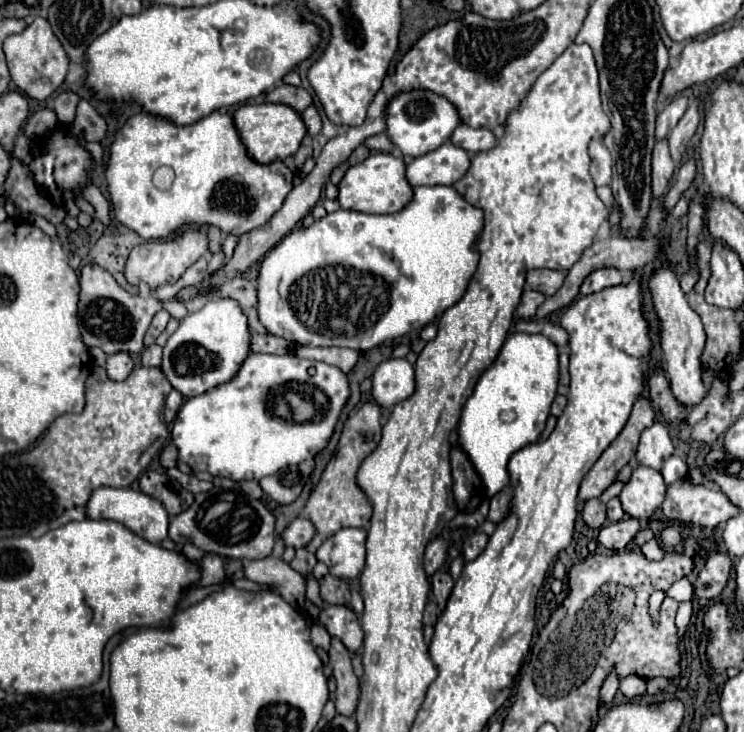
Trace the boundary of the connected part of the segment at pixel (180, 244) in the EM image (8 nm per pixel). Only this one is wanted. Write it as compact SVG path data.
M186 230L174 240L150 240L130 252L126 262L126 278L132 284L138 284L142 280L150 286L150 290L156 290L162 284L174 284L188 266L192 266L200 256L204 256L204 252L208 252L208 236L200 230Z

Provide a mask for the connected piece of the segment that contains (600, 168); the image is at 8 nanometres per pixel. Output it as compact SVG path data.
M592 138L590 146L588 146L592 164L590 164L590 176L594 180L596 186L604 186L610 184L610 176L612 176L612 158L610 152L606 150L606 146L602 144L602 140Z

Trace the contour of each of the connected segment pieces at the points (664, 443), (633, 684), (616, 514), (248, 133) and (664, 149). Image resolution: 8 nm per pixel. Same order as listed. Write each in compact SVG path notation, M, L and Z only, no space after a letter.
M656 422L654 426L650 426L642 432L642 438L640 438L640 444L636 450L636 460L642 466L660 470L662 462L666 458L670 458L672 452L674 452L674 446L672 446L666 424Z
M630 674L626 678L620 680L620 692L626 696L626 698L636 698L640 694L646 692L646 680L636 676L636 674Z
M612 498L610 502L608 502L608 520L610 522L618 522L618 520L622 520L624 518L624 510L622 510L622 506L620 506L620 500L618 498Z
M270 102L240 106L234 112L234 126L240 134L242 144L246 146L248 156L258 164L270 164L274 160L284 160L292 156L306 136L306 128L298 112L294 112L290 106Z
M664 138L664 140L656 142L654 154L652 154L652 192L654 192L654 198L660 198L666 192L674 170L676 170L676 164L670 158L668 140Z

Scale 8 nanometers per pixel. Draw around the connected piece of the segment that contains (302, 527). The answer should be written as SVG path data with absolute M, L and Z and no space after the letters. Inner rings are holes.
M298 516L284 528L284 532L280 534L280 540L284 542L284 546L292 546L298 550L298 548L304 548L314 538L314 534L316 534L314 524Z

